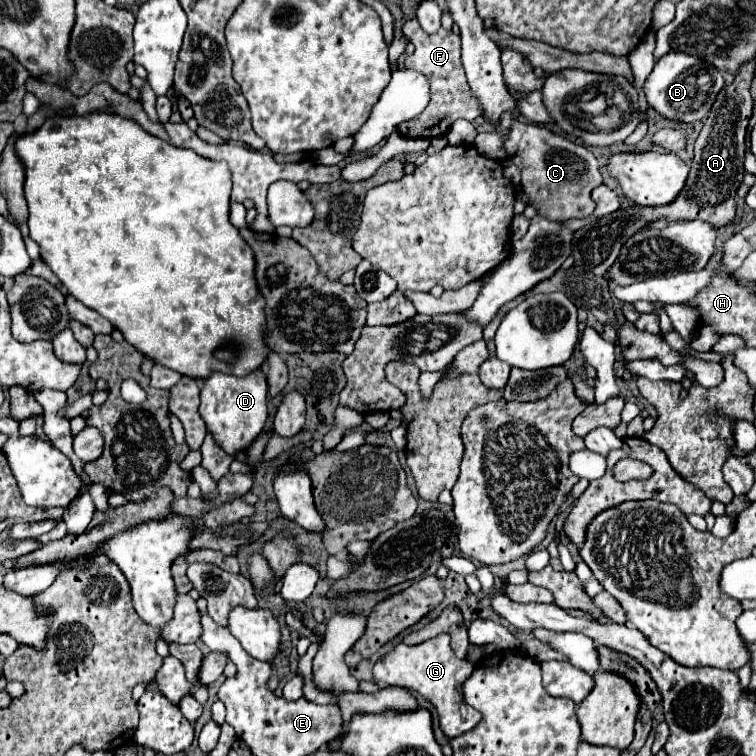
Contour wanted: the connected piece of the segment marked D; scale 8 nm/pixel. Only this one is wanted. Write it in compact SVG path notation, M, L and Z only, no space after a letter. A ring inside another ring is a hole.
M256 368L248 376L232 376L224 372L212 372L200 392L200 416L206 428L214 434L216 442L228 452L236 454L244 450L262 432L268 418L268 382L262 368Z

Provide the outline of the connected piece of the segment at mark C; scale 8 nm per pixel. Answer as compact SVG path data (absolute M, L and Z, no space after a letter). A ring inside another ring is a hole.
M512 120L508 136L504 136L504 150L520 168L522 192L540 216L562 222L568 218L586 218L594 212L590 192L602 182L602 174L596 156L586 146L558 136L546 126Z

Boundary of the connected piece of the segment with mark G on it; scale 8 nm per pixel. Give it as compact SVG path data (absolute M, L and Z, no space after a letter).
M440 634L436 638L430 638L414 646L406 646L404 642L400 642L386 656L382 656L372 668L372 676L378 686L384 686L384 684L404 686L428 698L438 710L440 728L448 738L456 738L474 730L478 722L482 720L480 712L474 710L470 704L466 704L462 698L462 682L466 682L472 672L474 672L474 664L470 660L466 658L462 660L454 656L448 634Z

